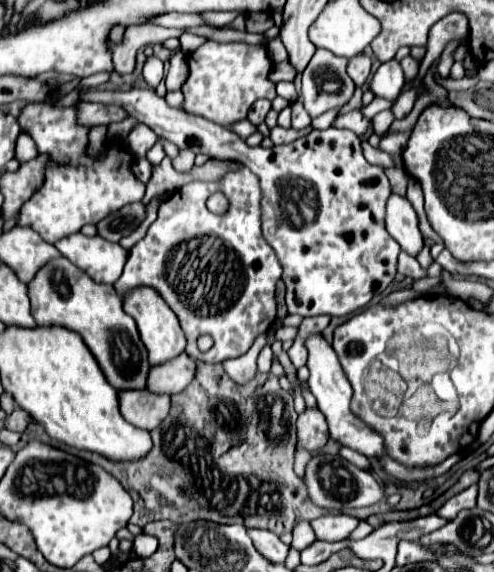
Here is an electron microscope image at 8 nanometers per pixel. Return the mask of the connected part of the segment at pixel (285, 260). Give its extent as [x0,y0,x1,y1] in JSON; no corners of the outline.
[81,89,401,317]

